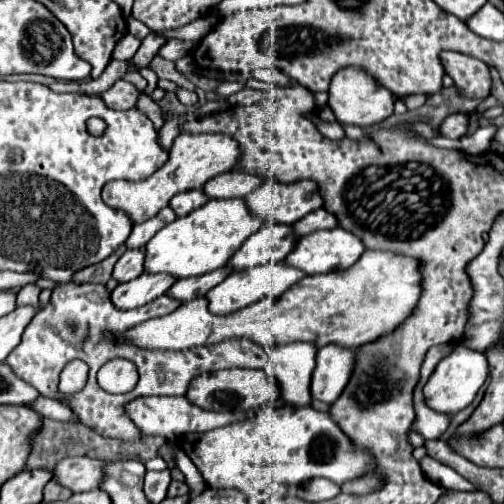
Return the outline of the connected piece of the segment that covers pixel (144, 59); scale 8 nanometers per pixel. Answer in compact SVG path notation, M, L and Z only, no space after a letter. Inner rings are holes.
M150 32L150 34L142 40L142 46L138 48L136 56L128 62L128 64L130 64L130 70L146 68L164 44L166 44L166 38L164 38L164 36L160 36L160 34L156 34L156 32Z

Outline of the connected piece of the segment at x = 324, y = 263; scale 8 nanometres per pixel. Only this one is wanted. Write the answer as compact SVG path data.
M344 228L318 230L302 236L294 252L288 254L284 262L306 274L324 274L350 268L364 254L364 250L366 246L362 240Z

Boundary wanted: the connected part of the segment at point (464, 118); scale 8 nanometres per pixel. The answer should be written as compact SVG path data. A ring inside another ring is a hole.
M452 114L442 122L440 132L446 138L462 138L468 132L468 122L470 122L470 114Z

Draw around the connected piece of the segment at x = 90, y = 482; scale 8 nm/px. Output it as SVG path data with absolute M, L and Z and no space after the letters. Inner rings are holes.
M68 456L66 460L60 460L54 470L54 480L58 484L66 484L72 492L86 492L100 488L104 480L104 460L94 460L88 456L74 458Z

